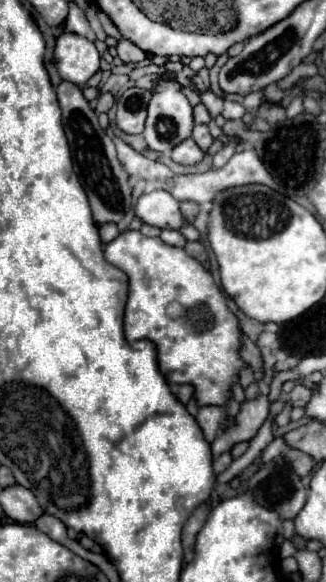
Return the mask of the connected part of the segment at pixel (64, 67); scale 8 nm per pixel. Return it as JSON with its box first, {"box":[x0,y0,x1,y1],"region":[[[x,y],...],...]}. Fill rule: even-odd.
{"box":[55,31,99,85],"region":[[[63,31],[55,39],[55,65],[61,79],[85,85],[99,69],[99,51],[91,41],[75,33]]]}

